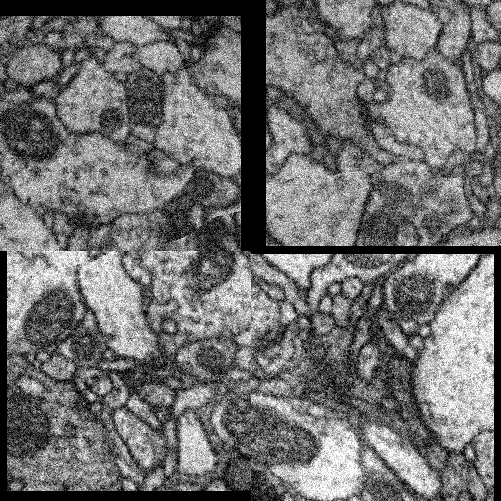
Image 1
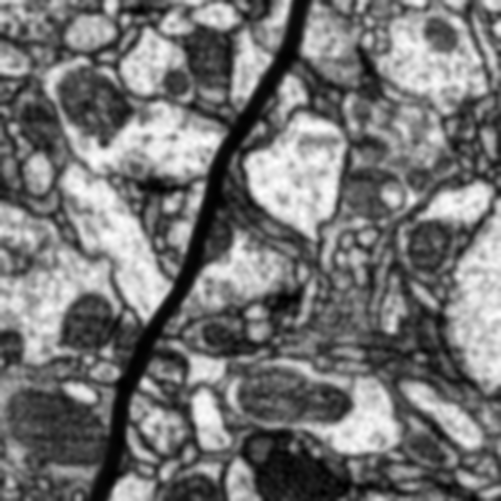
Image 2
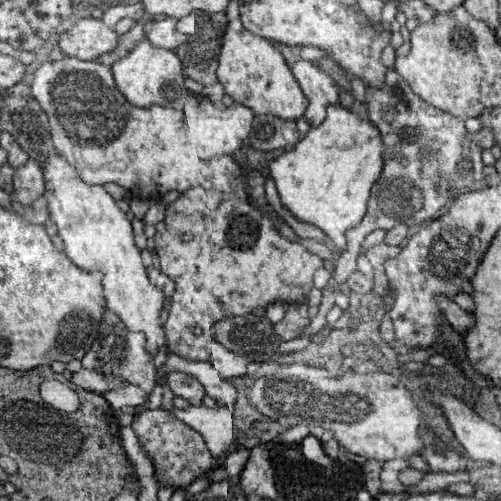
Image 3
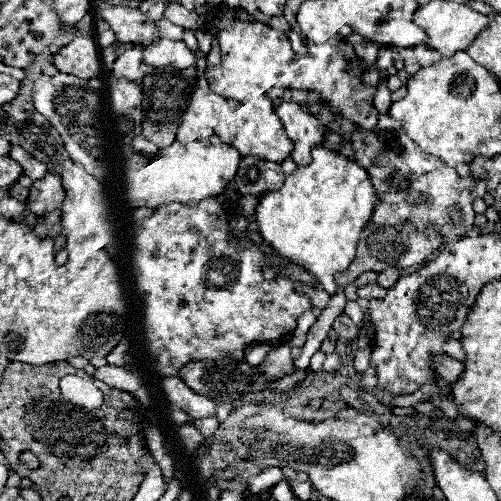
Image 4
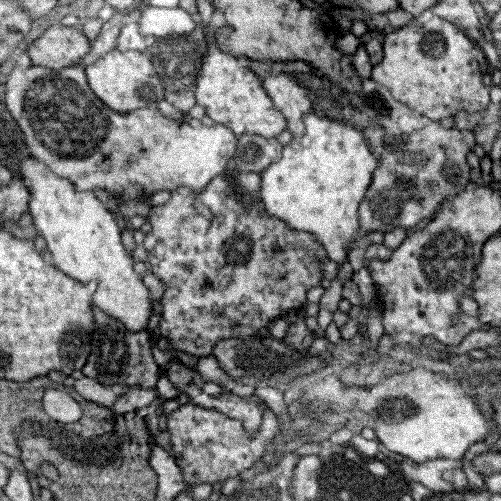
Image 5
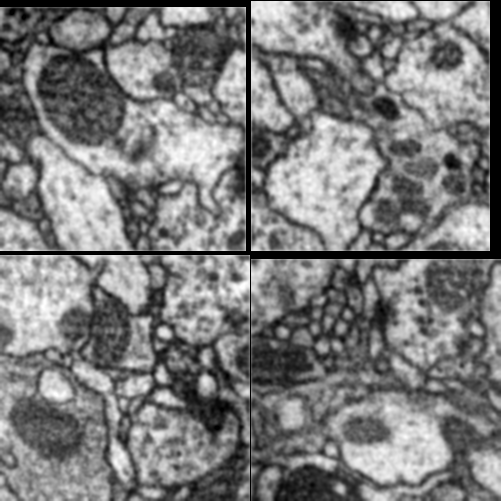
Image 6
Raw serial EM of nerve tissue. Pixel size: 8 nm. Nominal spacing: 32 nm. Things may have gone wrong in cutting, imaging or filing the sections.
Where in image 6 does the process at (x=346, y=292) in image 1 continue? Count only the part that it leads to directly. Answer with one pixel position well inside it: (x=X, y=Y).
(x=396, y=240)

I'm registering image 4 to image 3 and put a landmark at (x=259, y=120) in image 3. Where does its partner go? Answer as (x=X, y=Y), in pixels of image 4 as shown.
(x=245, y=162)

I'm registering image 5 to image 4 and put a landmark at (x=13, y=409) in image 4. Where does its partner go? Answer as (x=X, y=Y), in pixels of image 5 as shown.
(x=0, y=431)

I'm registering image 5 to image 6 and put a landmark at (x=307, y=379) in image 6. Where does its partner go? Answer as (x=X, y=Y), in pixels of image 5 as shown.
(x=310, y=373)

